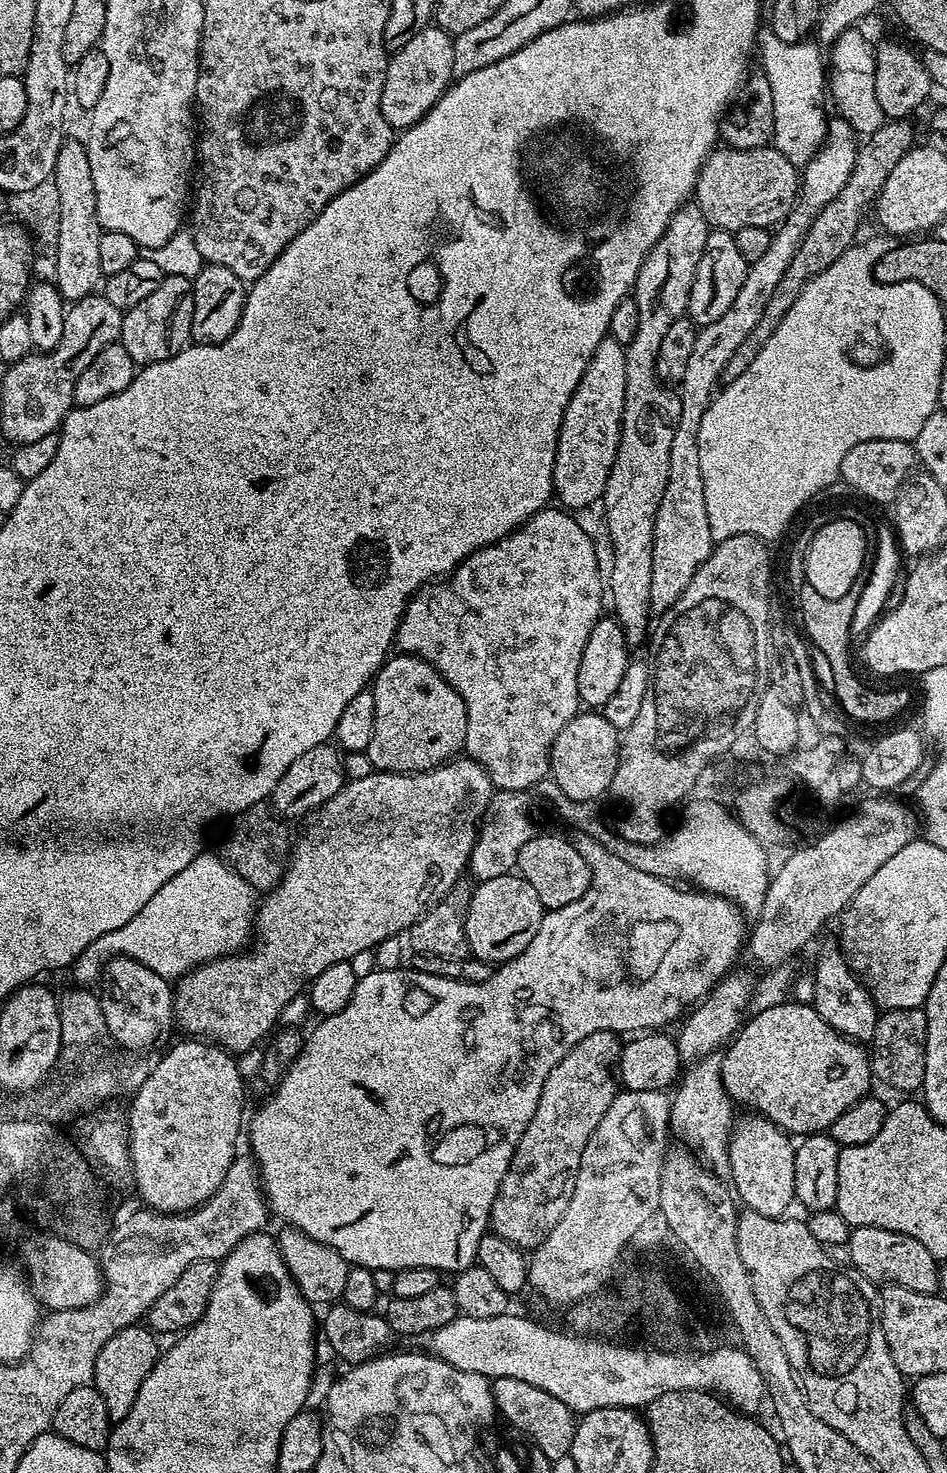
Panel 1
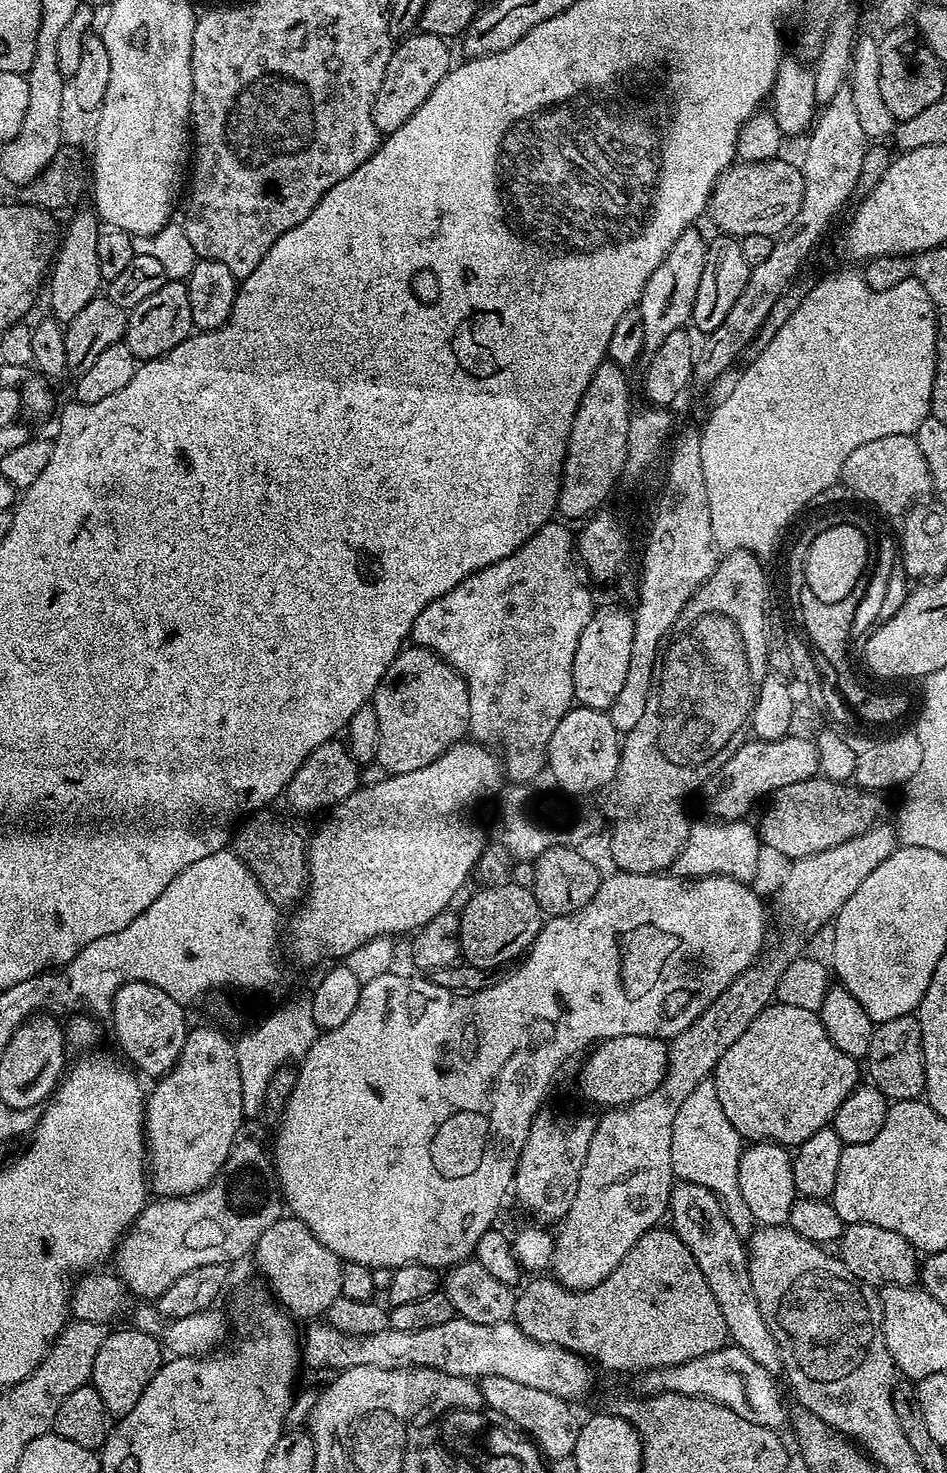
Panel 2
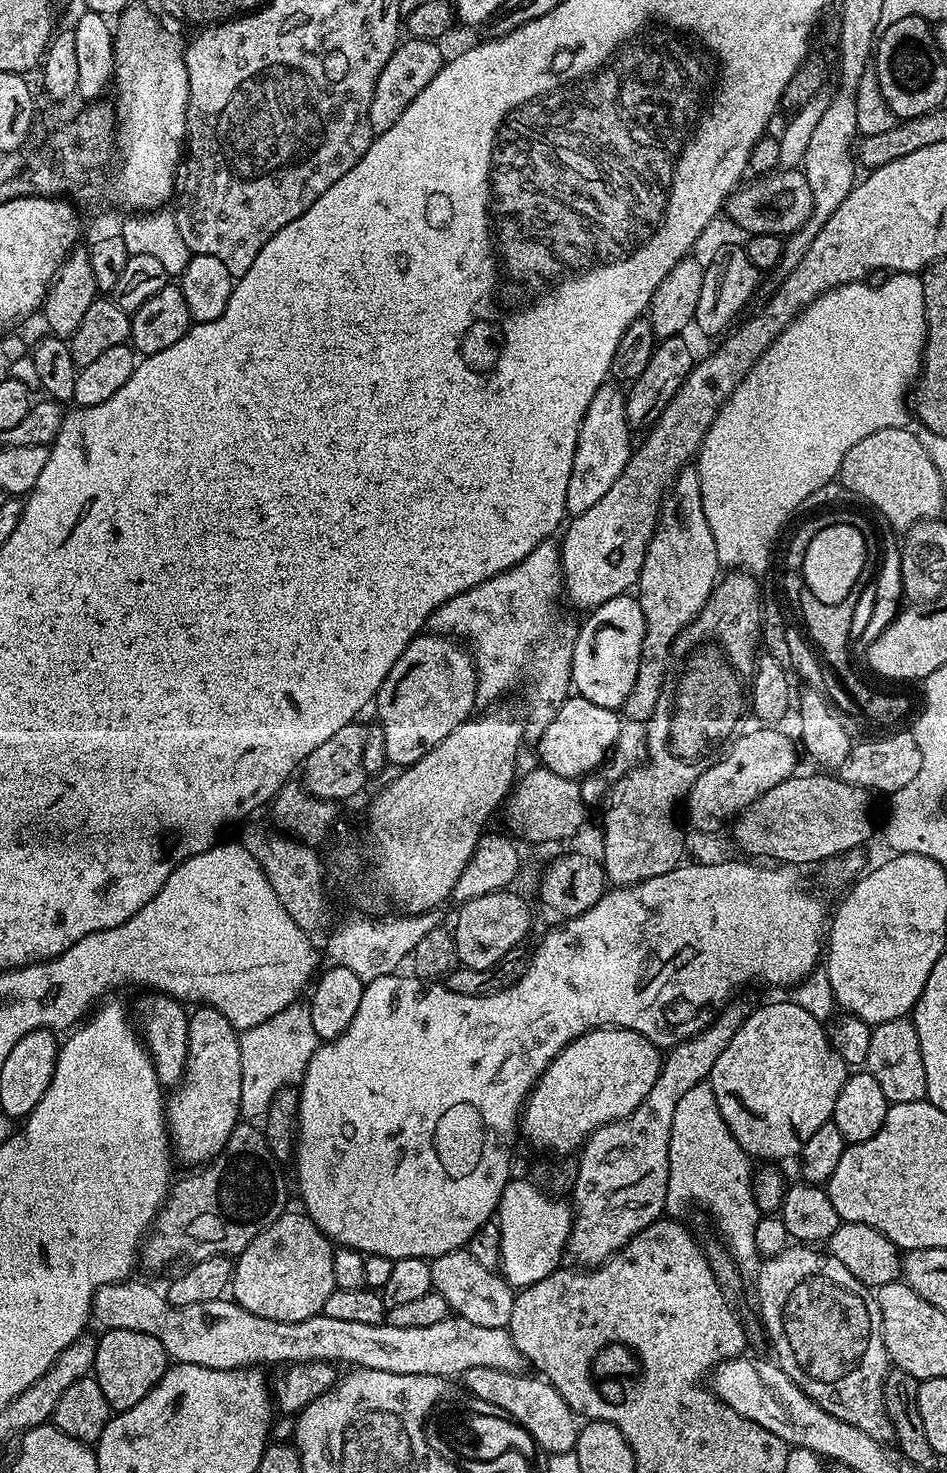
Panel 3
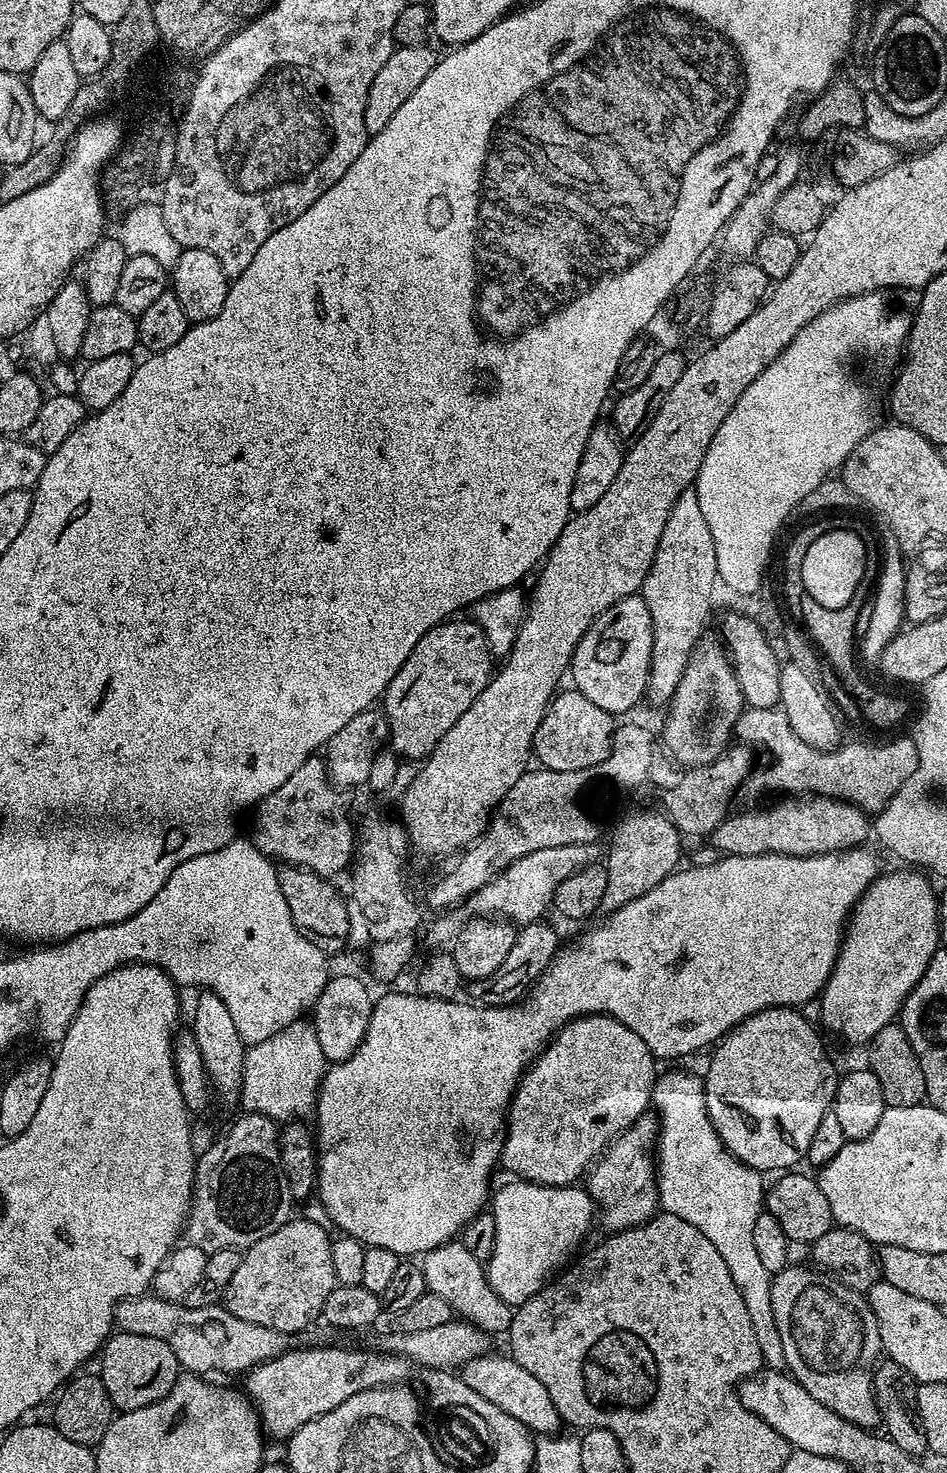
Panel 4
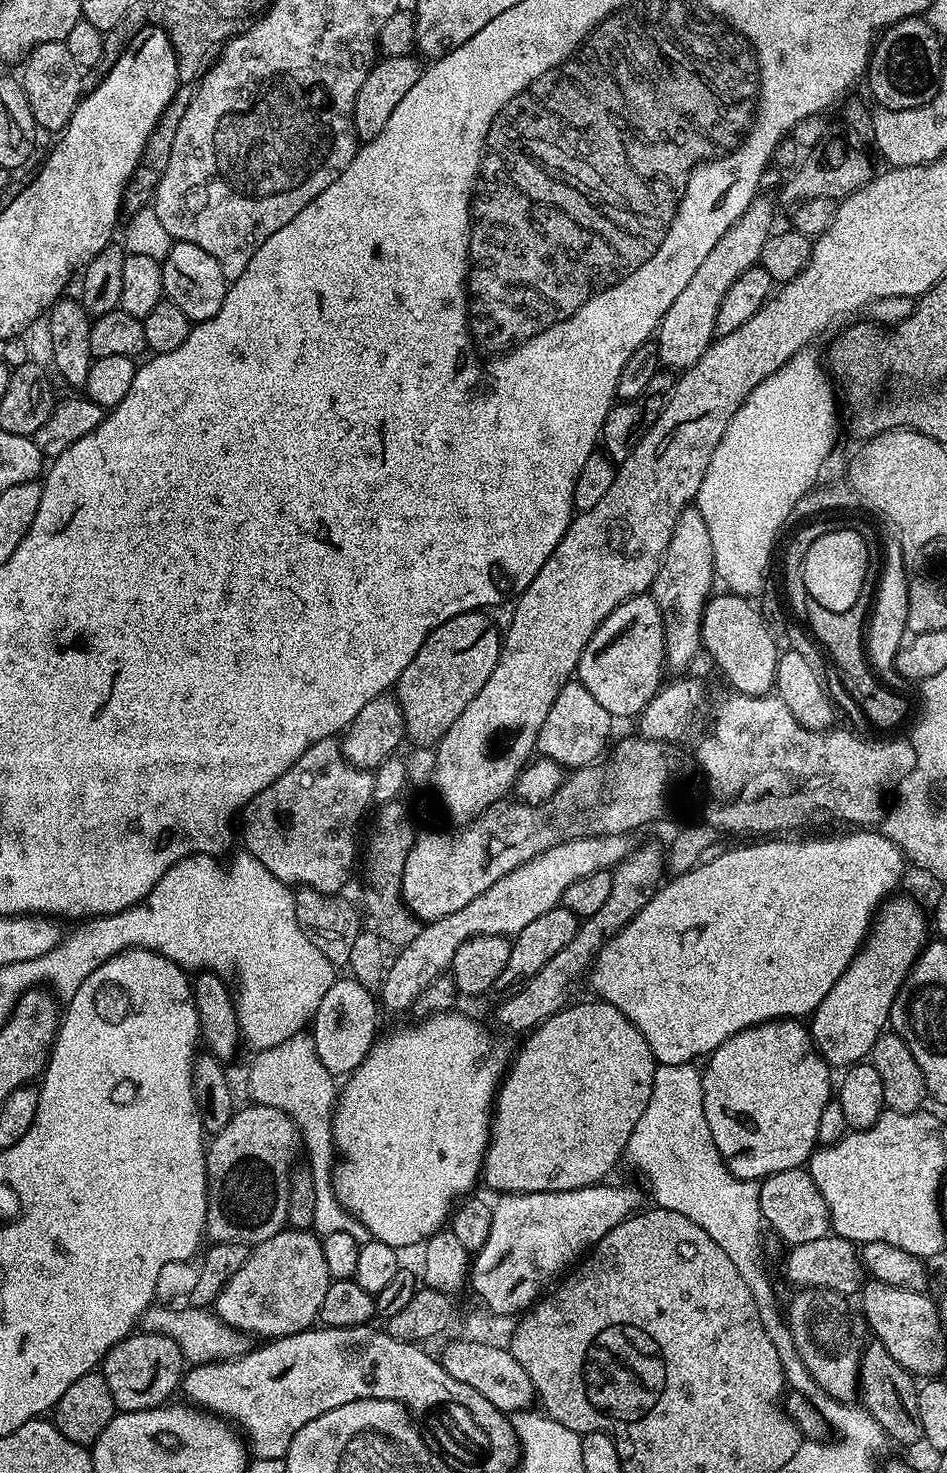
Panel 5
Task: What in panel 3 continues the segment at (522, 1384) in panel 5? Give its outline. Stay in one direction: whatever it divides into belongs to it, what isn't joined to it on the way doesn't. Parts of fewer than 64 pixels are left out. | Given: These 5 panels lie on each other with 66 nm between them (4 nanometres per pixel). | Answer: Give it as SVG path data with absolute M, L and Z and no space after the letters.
M474 1366L474 1370L466 1370L462 1377L467 1391L482 1402L490 1402L490 1406L498 1406L511 1420L515 1420L524 1431L532 1435L532 1441L541 1453L555 1454L571 1452L578 1442L578 1434L582 1427L581 1417L576 1415L566 1400L554 1386L539 1375L524 1376L523 1371L507 1372L506 1370L490 1370L490 1366Z

